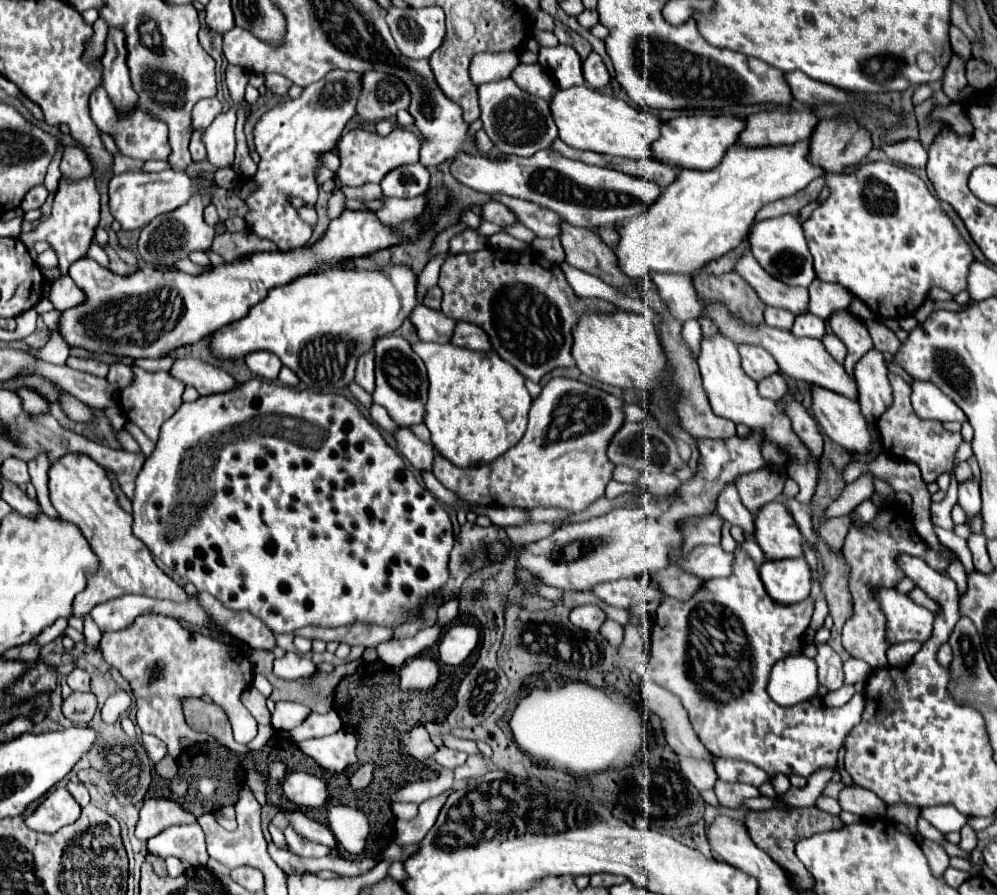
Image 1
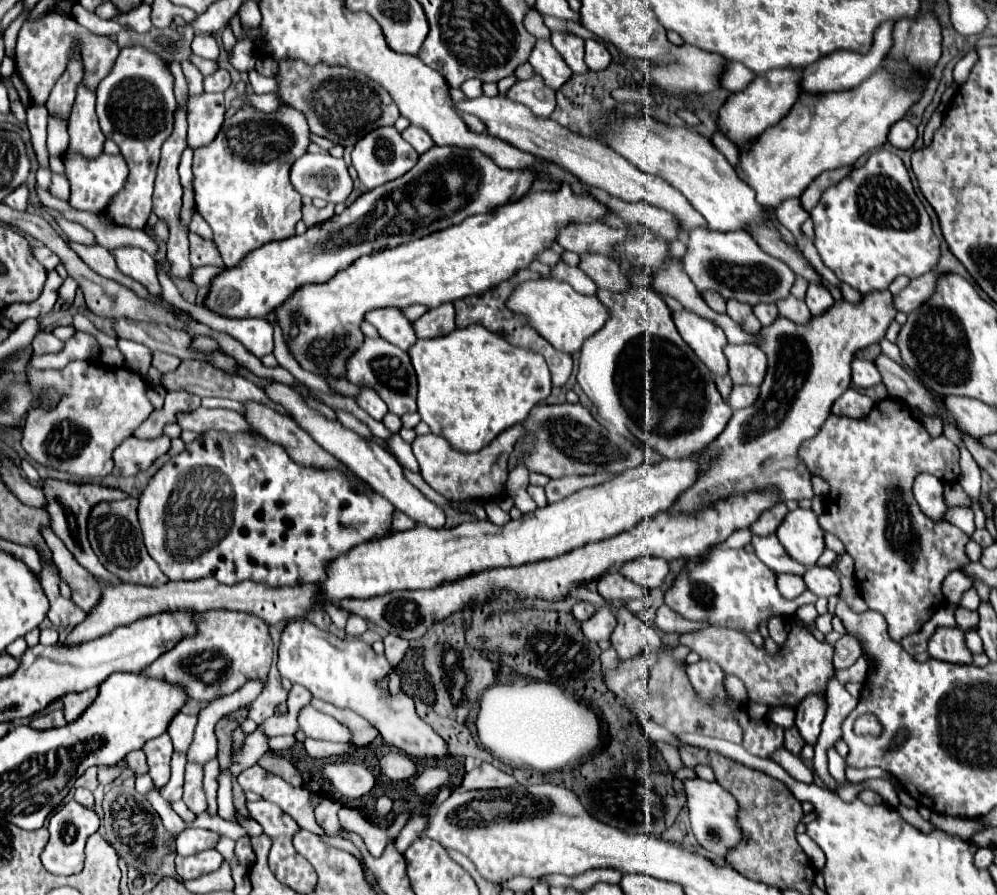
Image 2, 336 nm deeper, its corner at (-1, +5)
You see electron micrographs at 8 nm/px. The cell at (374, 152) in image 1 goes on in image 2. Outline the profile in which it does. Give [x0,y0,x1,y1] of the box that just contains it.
[401,126,433,154]

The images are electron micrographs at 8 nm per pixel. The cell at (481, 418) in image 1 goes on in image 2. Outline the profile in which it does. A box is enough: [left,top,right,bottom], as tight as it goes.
[409,324,551,452]

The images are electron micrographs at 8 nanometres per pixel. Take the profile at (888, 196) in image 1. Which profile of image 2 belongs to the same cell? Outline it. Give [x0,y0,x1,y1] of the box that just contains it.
[809,150,939,294]

